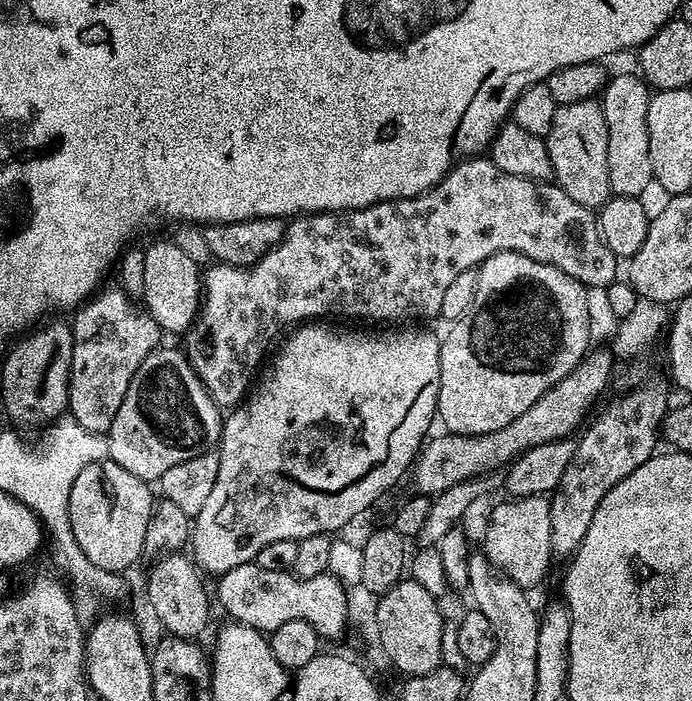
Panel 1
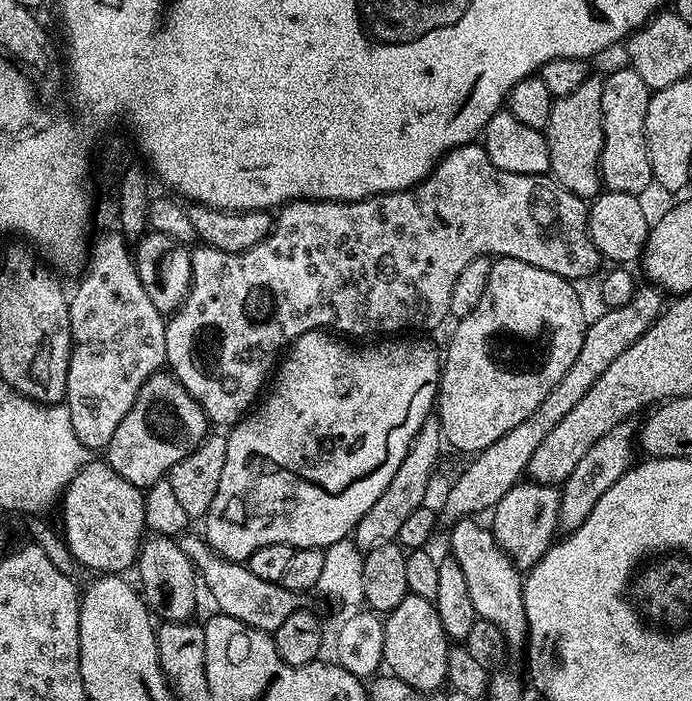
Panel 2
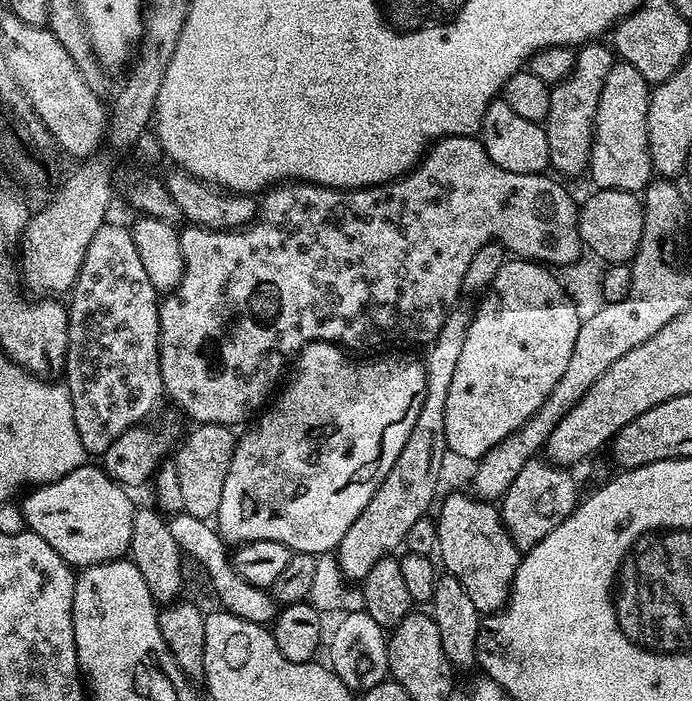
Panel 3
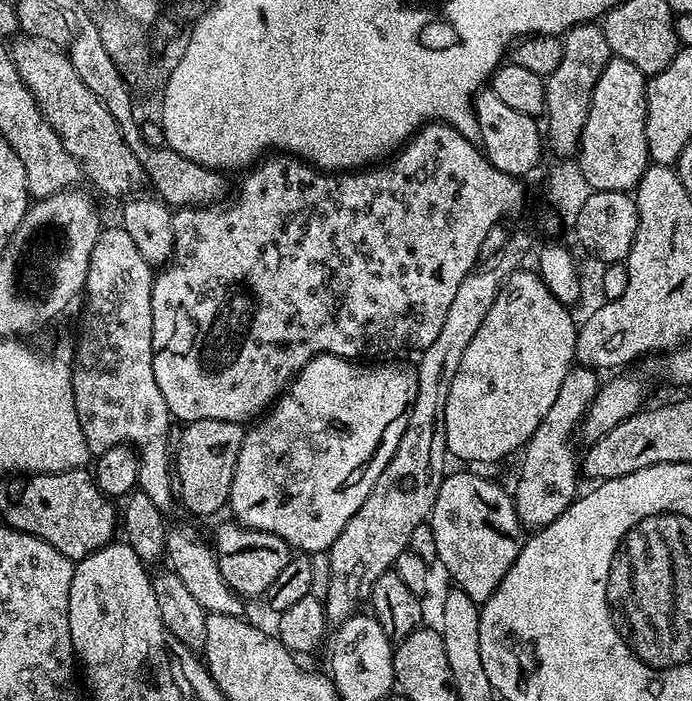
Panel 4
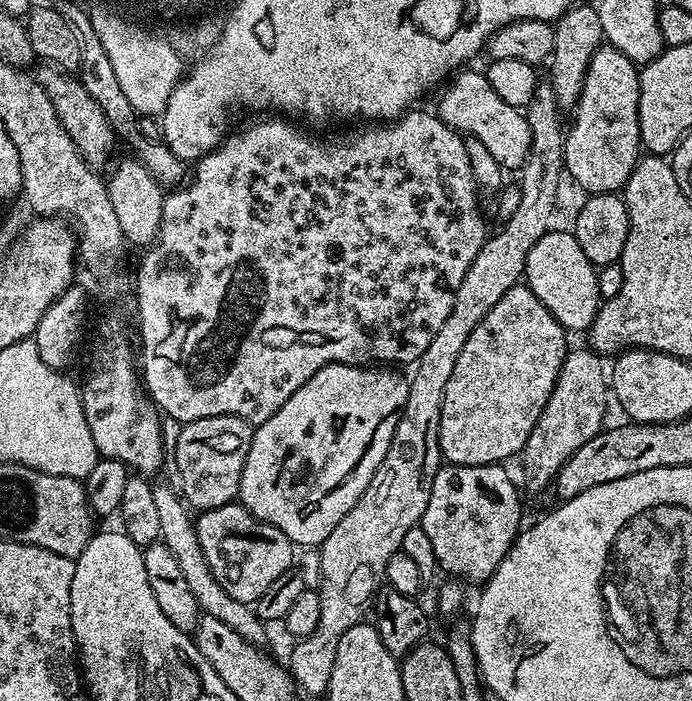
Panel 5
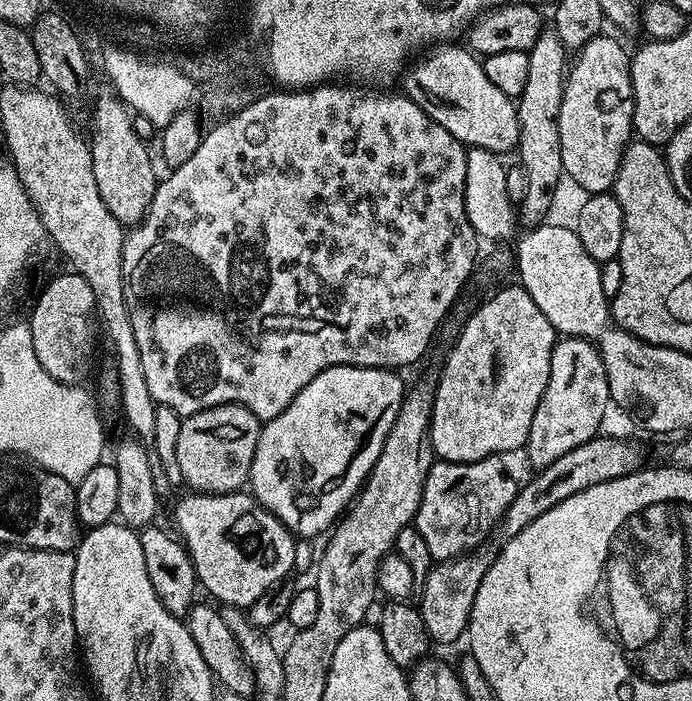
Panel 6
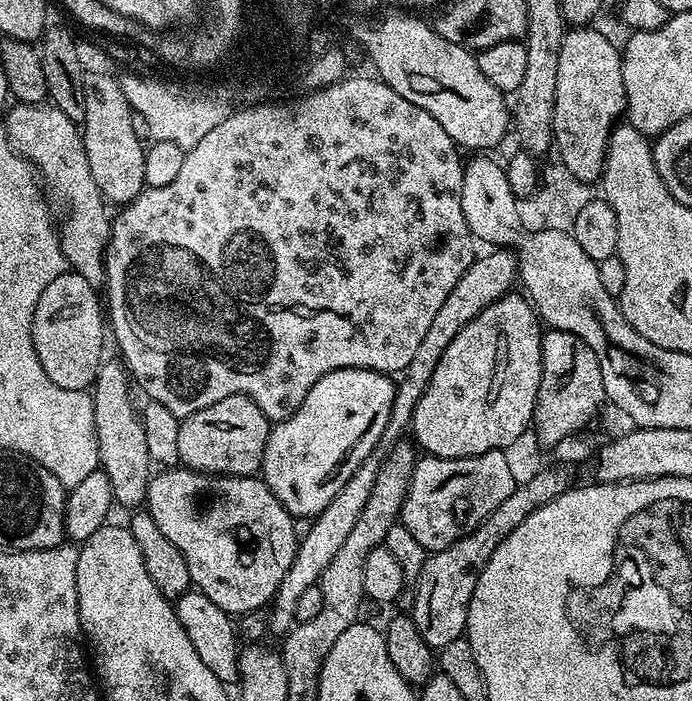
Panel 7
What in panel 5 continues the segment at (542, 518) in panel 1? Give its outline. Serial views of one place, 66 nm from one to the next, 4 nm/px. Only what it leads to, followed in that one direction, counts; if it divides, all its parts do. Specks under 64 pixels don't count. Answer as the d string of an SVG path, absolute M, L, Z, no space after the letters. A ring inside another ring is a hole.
M587 347L569 351L562 362L562 370L558 370L558 378L554 382L554 390L538 418L534 422L534 430L530 430L530 438L526 438L526 446L522 453L524 460L524 480L532 492L540 492L556 479L558 470L590 438L594 438L605 427L604 411L610 404L610 384L606 379L606 364L595 351Z

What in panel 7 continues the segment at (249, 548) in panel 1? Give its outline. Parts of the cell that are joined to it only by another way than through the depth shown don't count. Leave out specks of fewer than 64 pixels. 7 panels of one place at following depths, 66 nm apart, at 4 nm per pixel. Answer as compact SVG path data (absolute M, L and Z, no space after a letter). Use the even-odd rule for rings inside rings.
M339 368L314 382L290 418L271 425L260 472L274 498L294 518L315 518L374 450L386 429L397 385L393 377L365 368Z

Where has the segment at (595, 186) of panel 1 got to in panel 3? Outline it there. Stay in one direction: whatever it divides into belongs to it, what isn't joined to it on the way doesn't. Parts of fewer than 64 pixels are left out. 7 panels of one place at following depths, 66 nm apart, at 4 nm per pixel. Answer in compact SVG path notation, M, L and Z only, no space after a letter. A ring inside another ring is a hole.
M589 42L575 49L574 70L562 82L551 85L550 114L544 120L548 143L548 163L553 173L564 176L584 176L592 149L592 135L598 114L598 98L602 98L602 82L610 74L614 52L607 43Z

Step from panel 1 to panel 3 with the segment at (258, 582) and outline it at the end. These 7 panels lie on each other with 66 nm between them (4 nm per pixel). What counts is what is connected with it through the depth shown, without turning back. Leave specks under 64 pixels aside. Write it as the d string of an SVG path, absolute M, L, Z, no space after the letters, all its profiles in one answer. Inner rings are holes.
M176 514L168 520L168 525L170 526L170 535L174 538L174 542L178 542L181 553L184 553L190 560L191 558L197 560L204 567L208 574L208 580L212 583L212 590L220 599L219 607L223 611L234 614L246 622L265 626L271 625L275 621L278 605L272 599L271 591L246 582L246 578L242 578L236 573L229 553L227 551L224 553L225 541L211 523L187 514Z

